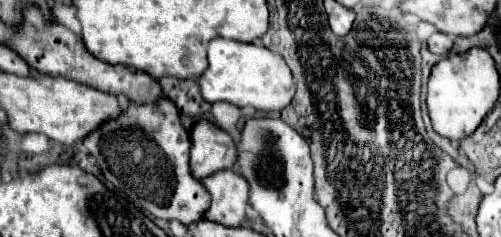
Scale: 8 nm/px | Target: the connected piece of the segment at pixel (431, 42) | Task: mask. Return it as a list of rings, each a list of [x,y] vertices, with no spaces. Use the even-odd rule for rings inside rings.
[[[434,33],[430,39],[428,39],[428,49],[436,55],[446,55],[454,45],[454,39],[444,35],[444,33]]]

